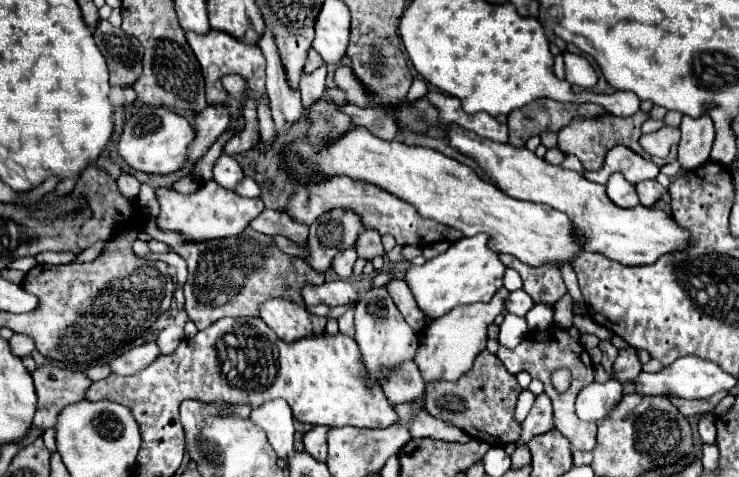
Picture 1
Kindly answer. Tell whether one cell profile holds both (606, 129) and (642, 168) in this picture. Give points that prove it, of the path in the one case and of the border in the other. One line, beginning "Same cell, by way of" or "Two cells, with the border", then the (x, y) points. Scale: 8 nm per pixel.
Two cells, with the border (585, 170), (598, 171), (598, 169), (601, 169), (604, 166), (606, 155), (617, 146), (628, 147), (628, 149), (644, 157)

